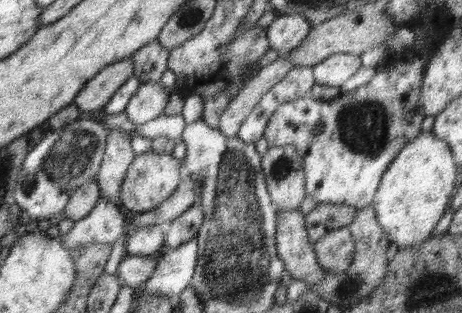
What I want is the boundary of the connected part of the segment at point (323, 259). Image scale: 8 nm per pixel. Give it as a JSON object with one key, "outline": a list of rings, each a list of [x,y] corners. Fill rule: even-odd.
{"outline":[[[348,227],[334,229],[314,243],[314,252],[322,269],[328,273],[346,271],[354,259],[355,242]]]}

